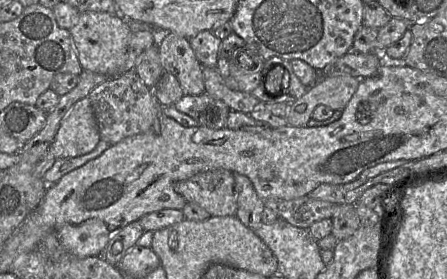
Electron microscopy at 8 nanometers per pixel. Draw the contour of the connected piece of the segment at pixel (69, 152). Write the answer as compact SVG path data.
M85 97L77 101L62 119L49 151L55 159L74 158L93 151L99 141L100 133L94 116L93 107L90 99Z

